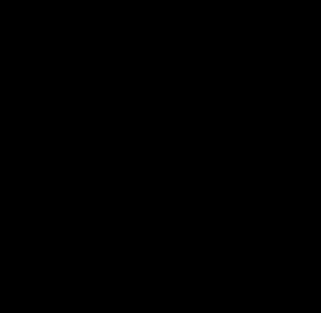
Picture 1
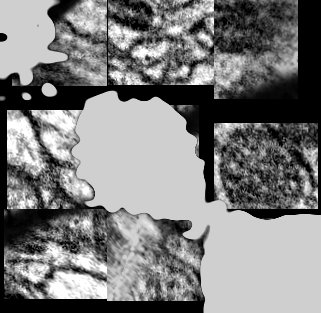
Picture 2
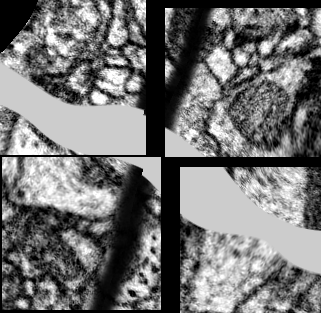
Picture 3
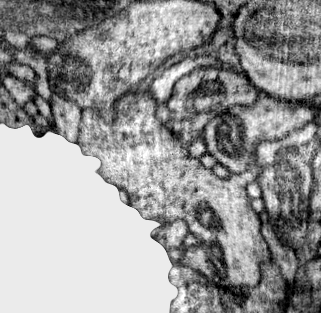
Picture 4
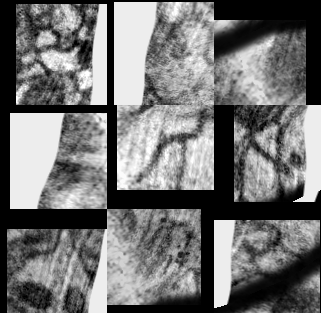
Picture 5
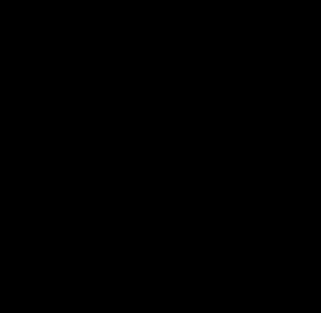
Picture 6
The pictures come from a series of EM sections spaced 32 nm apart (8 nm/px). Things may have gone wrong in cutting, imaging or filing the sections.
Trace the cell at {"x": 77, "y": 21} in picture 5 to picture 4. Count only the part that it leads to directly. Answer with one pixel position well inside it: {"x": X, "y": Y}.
{"x": 170, "y": 237}

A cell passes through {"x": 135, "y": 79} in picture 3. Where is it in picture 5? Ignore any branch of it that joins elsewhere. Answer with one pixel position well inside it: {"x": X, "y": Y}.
{"x": 82, "y": 36}

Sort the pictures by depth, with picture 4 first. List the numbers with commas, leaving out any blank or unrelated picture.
4, 2, 3, 5

